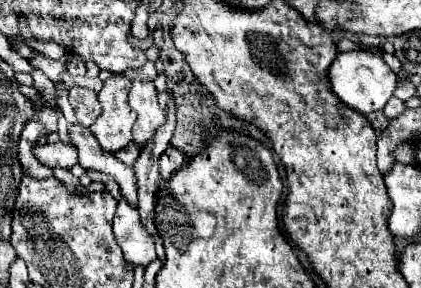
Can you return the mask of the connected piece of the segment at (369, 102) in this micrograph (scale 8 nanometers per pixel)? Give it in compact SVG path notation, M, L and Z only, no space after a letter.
M367 50L339 52L327 70L327 78L329 78L329 84L333 86L333 94L337 94L337 98L345 106L349 106L359 114L383 110L383 106L393 96L393 90L397 86L397 74L383 62L381 56L371 54Z

